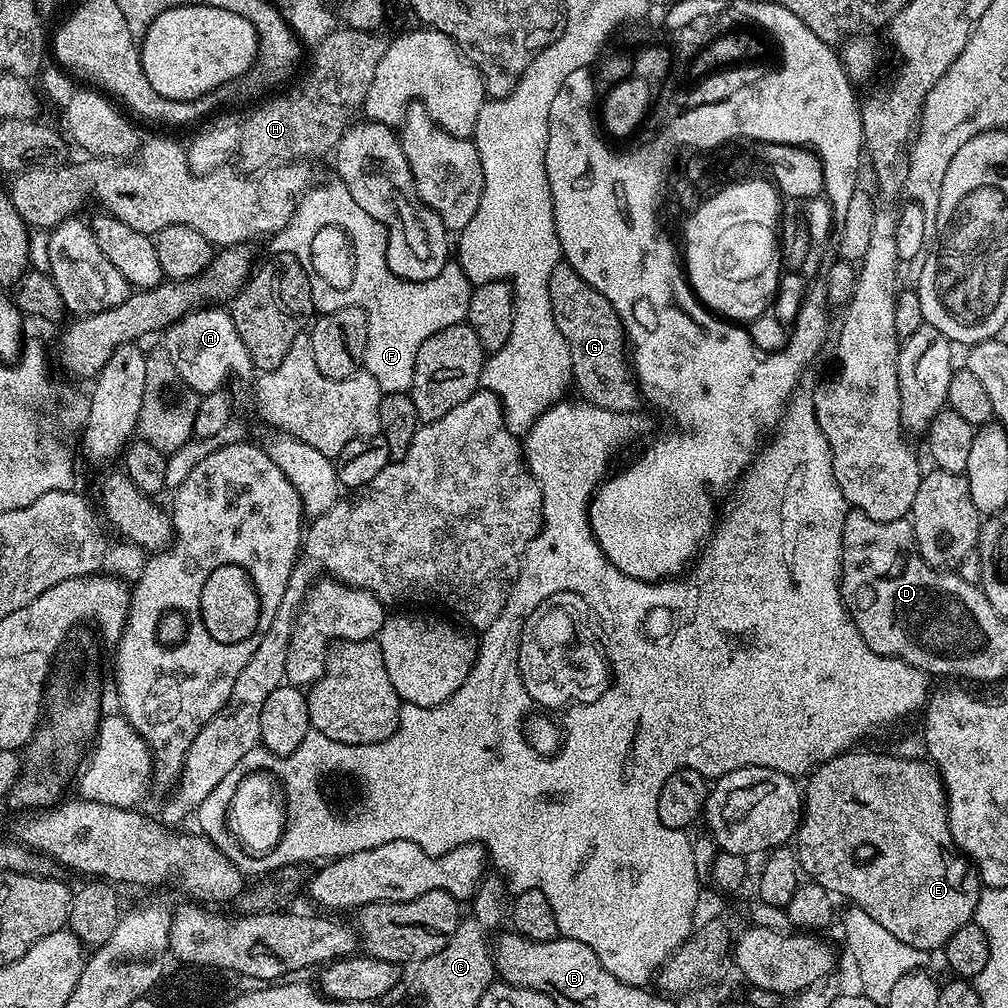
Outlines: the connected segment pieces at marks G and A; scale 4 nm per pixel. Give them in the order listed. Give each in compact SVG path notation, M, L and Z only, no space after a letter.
M567 262L554 266L550 274L550 302L554 314L554 326L566 338L566 346L570 350L572 363L572 379L575 387L580 387L580 392L587 403L605 408L611 412L635 413L636 407L642 404L642 393L636 383L636 377L630 363L630 348L624 335L624 324L614 306L594 286L590 286Z
M204 306L193 309L167 327L163 334L163 351L172 362L173 371L197 395L208 395L219 391L228 376L244 378L253 373L252 359L245 343L234 327L231 313L218 306Z

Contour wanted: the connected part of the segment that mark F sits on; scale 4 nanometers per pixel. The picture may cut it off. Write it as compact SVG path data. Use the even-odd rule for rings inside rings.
M361 210L360 218L362 218L360 242L366 248L366 256L364 256L364 248L362 248L362 252L355 256L353 278L350 281L349 288L346 290L334 289L321 275L309 271L312 302L321 313L335 312L337 308L346 308L349 305L363 308L368 319L368 341L362 361L363 371L369 372L374 377L378 382L381 393L408 392L412 387L414 362L422 342L426 342L426 338L430 338L446 326L454 326L467 321L468 307L470 306L474 285L461 270L459 263L456 262L445 264L444 269L438 274L434 274L429 280L403 280L401 276L395 276L388 268L388 259L386 258L388 231L377 220L370 218L370 214L366 214L366 210ZM388 328L416 328L416 332L388 332Z

